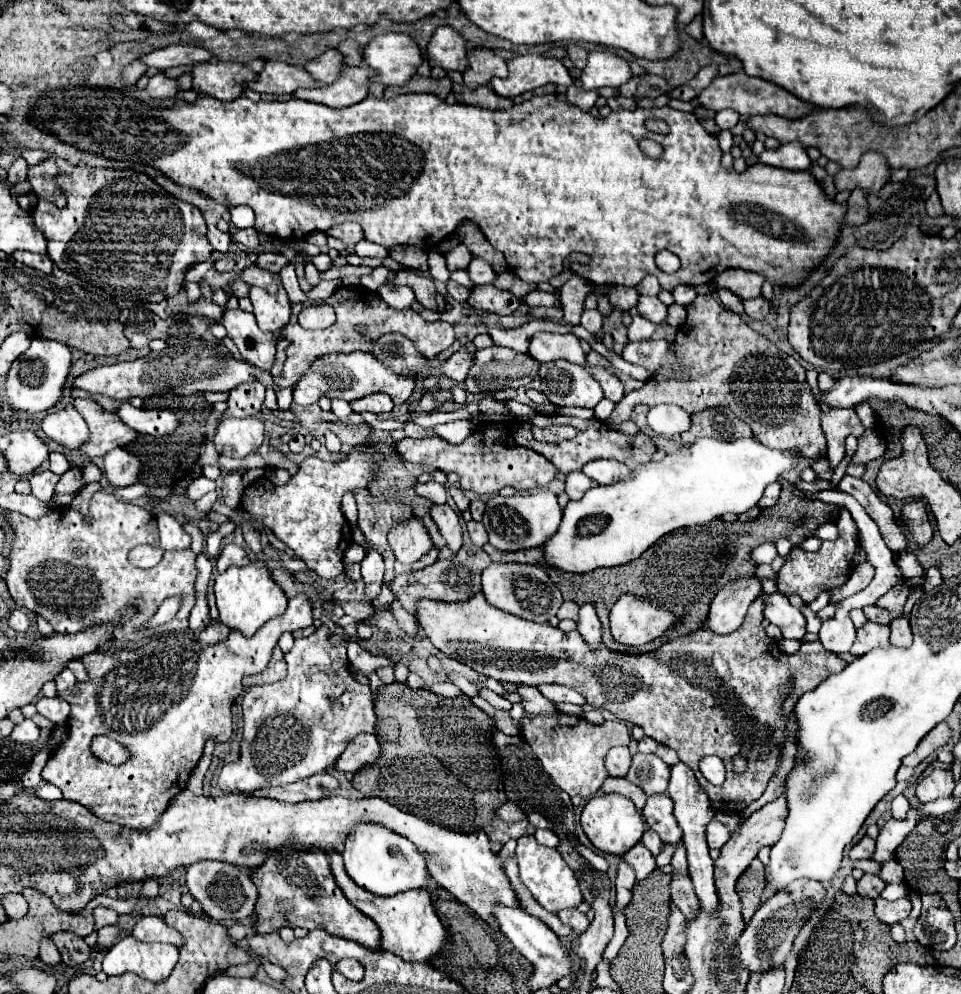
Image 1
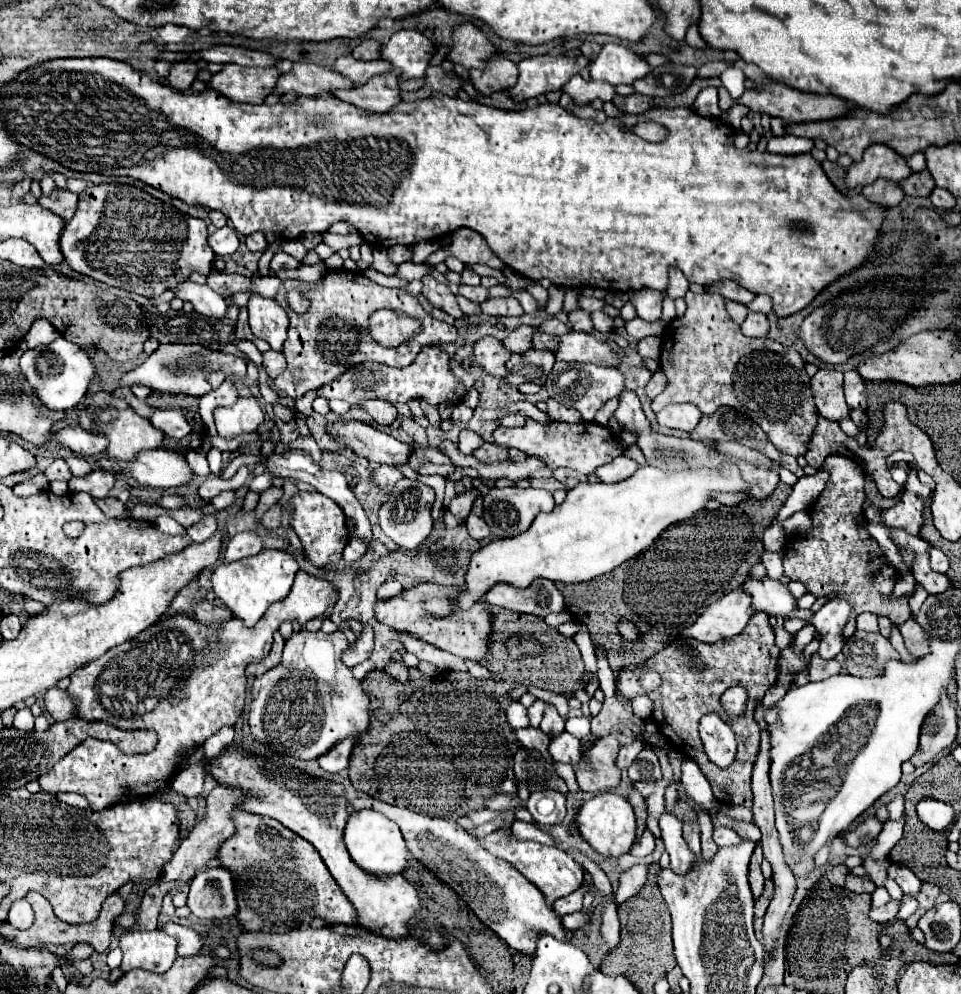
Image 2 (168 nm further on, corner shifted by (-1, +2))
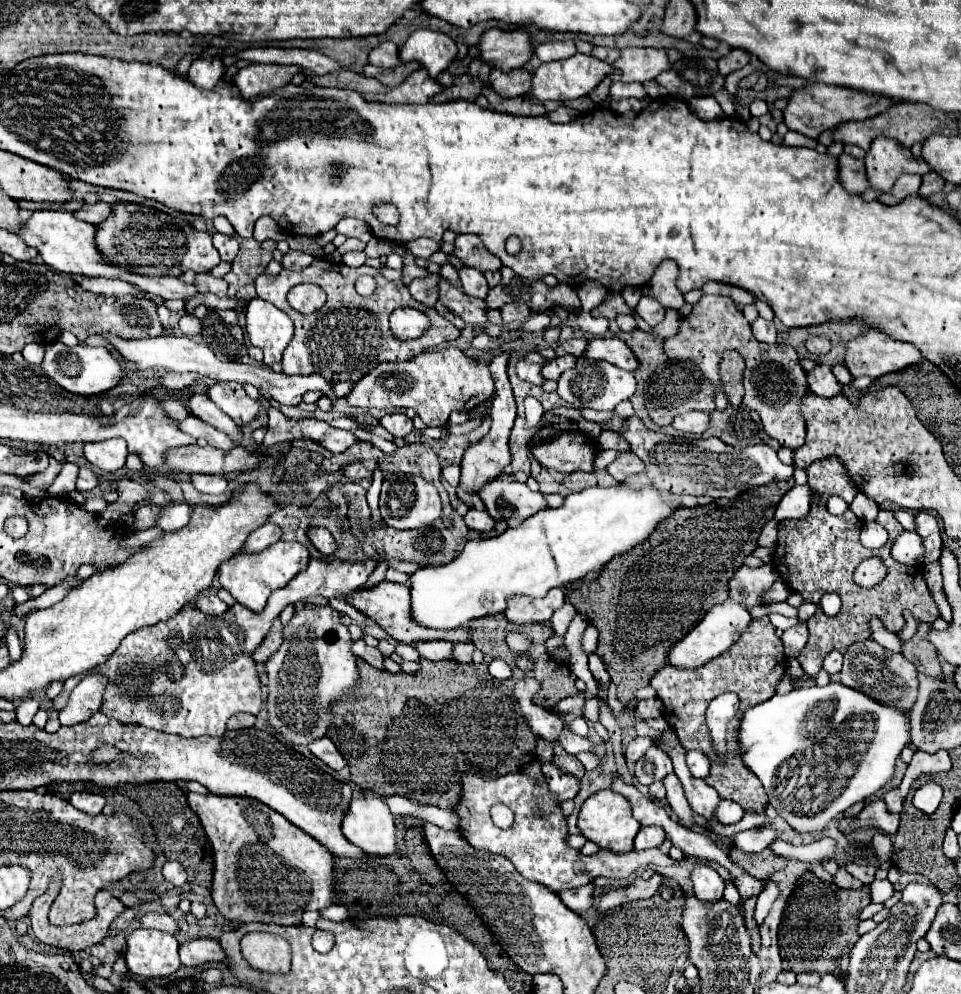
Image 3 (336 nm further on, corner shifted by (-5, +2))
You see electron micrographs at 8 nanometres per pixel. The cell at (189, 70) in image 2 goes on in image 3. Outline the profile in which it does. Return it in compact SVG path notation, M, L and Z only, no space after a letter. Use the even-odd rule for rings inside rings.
M197 59L191 63L187 79L199 89L213 89L223 75L223 63L219 59Z

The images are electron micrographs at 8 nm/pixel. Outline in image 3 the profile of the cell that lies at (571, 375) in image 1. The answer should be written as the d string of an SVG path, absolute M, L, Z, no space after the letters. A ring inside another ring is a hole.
M577 359L577 365L569 371L565 371L559 377L557 393L575 409L595 409L595 411L613 411L617 403L623 399L629 399L635 393L635 377L631 371L619 369L615 365L609 365L605 361L585 361Z

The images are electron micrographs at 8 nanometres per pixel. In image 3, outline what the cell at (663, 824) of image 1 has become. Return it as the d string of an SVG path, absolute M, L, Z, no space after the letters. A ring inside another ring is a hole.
M693 863L693 871L691 871L691 881L693 881L693 891L697 897L701 897L701 901L719 901L723 897L723 879L719 877L719 873L705 865L705 863Z

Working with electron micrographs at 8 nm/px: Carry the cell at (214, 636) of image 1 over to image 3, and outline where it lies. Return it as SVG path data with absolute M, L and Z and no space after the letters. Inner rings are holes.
M205 593L205 595L201 595L199 599L197 599L197 609L201 609L203 613L207 613L207 615L223 615L229 607L227 607L227 603L223 603L219 597L217 597L217 593Z

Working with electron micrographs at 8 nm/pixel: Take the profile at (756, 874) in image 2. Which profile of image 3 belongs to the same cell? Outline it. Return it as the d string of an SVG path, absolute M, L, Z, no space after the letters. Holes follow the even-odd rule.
M731 849L729 857L733 857L735 863L739 863L749 875L753 875L757 879L769 879L775 871L781 871L787 865L787 859L777 857L769 849L765 849L761 853L745 853L739 849Z

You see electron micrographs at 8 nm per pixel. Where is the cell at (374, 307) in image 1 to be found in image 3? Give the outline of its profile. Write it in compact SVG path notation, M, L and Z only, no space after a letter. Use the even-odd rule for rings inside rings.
M315 259L313 265L305 267L303 271L287 271L283 269L277 277L267 277L265 273L255 279L257 285L257 297L271 301L275 307L285 311L291 321L295 323L295 339L289 343L289 347L283 353L283 373L285 375L311 375L317 373L325 377L325 381L353 381L357 383L367 371L369 361L383 363L383 361L409 361L411 357L419 355L425 349L439 347L443 343L455 341L459 337L459 329L449 323L445 317L441 317L433 307L421 305L421 301L415 301L409 293L409 289L401 281L387 281L379 275L377 269L371 269L367 265L361 267L349 267L345 263L335 263L331 259ZM361 275L371 275L377 281L377 289L363 297L357 293L355 283ZM299 283L317 283L327 293L327 303L315 311L313 315L303 315L289 307L287 303L287 291L293 285ZM397 307L413 307L429 315L431 327L427 333L415 341L401 343L397 341L389 331L389 313Z

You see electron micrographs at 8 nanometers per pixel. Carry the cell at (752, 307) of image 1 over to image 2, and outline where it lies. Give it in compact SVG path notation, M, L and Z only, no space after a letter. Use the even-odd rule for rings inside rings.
M749 313L747 319L745 319L743 325L741 325L741 331L743 331L743 335L747 335L747 337L767 337L769 321L767 321L767 317L761 315L761 313Z

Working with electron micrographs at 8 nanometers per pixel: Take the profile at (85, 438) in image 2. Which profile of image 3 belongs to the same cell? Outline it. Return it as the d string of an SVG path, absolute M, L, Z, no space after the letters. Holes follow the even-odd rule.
M113 437L101 443L85 443L85 459L95 467L105 469L107 473L117 471L125 467L127 445L121 441L121 437Z

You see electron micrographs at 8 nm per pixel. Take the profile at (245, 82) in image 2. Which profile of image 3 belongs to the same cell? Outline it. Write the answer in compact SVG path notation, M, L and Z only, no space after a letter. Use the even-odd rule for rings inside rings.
M247 65L233 77L235 87L243 99L255 99L265 91L285 87L301 69L295 65Z

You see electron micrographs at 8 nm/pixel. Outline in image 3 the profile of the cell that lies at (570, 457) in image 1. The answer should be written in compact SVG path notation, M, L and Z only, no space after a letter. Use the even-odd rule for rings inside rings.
M563 431L557 437L545 439L531 447L535 459L547 467L561 473L573 471L595 471L595 443L581 431Z

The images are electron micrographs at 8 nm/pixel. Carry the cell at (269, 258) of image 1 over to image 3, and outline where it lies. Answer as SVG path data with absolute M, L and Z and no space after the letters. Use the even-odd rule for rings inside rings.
M289 251L287 255L283 255L283 261L281 261L281 265L291 271L301 271L301 269L309 267L311 263L313 263L313 257L307 253L301 253L301 251Z

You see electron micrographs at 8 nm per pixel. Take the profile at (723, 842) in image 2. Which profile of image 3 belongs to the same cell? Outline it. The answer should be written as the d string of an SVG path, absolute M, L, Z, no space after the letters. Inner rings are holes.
M759 827L759 829L751 829L751 831L741 831L731 835L731 845L743 851L763 851L771 841L775 841L779 835L775 829L771 827Z

